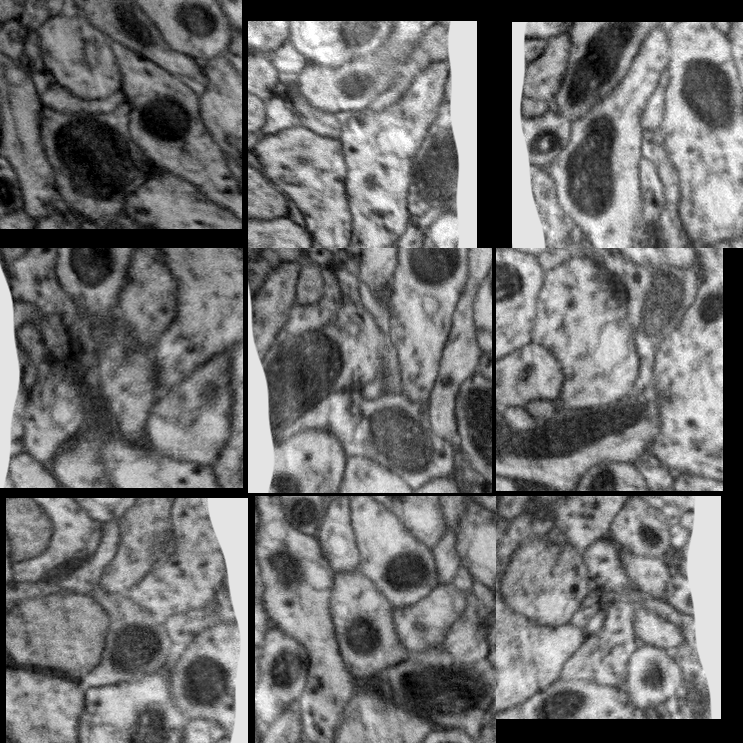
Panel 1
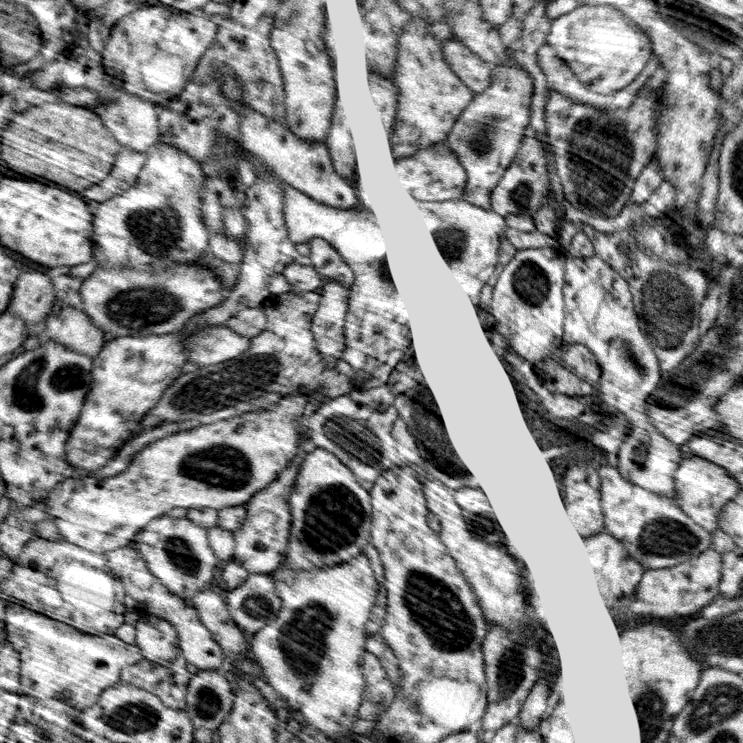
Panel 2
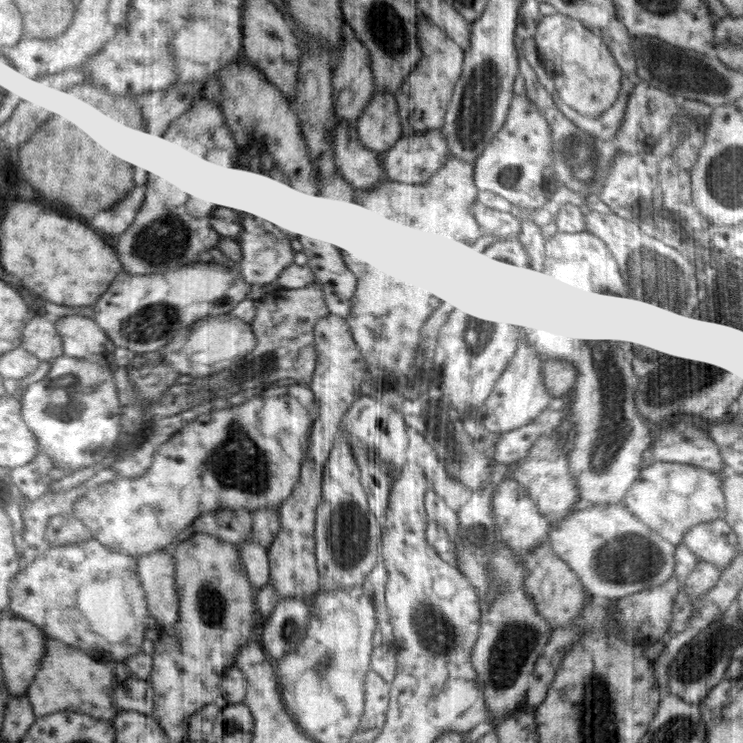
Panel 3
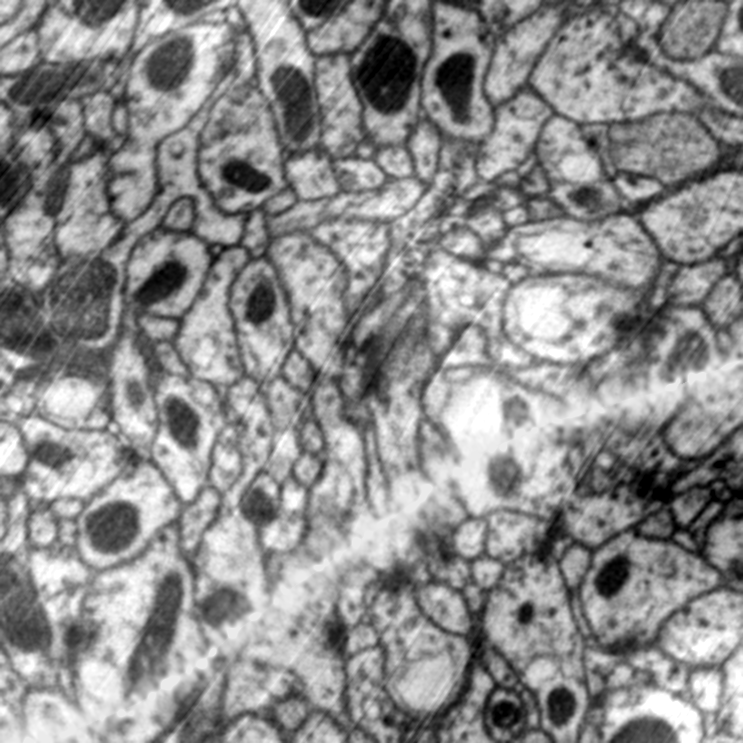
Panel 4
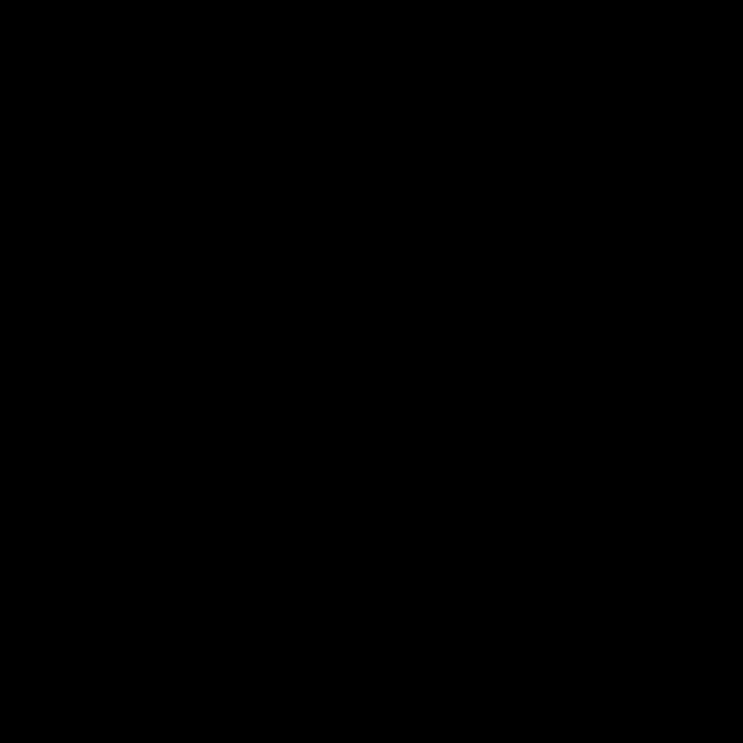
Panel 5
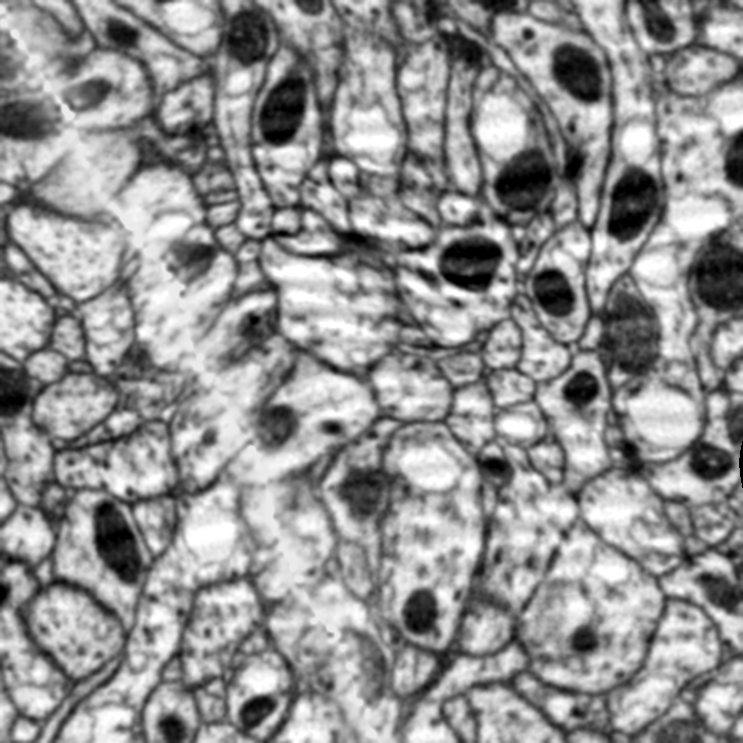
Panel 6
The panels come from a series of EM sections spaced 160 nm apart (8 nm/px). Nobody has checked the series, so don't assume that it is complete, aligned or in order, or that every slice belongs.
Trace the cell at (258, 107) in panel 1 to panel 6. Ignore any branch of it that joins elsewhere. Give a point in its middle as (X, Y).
(48, 366)

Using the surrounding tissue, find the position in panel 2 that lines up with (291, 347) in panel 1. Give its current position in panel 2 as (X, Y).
(220, 370)

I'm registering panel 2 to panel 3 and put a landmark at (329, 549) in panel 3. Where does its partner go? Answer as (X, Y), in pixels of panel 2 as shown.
(311, 524)

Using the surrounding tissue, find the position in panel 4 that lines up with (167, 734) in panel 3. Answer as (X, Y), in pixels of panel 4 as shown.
(569, 724)

